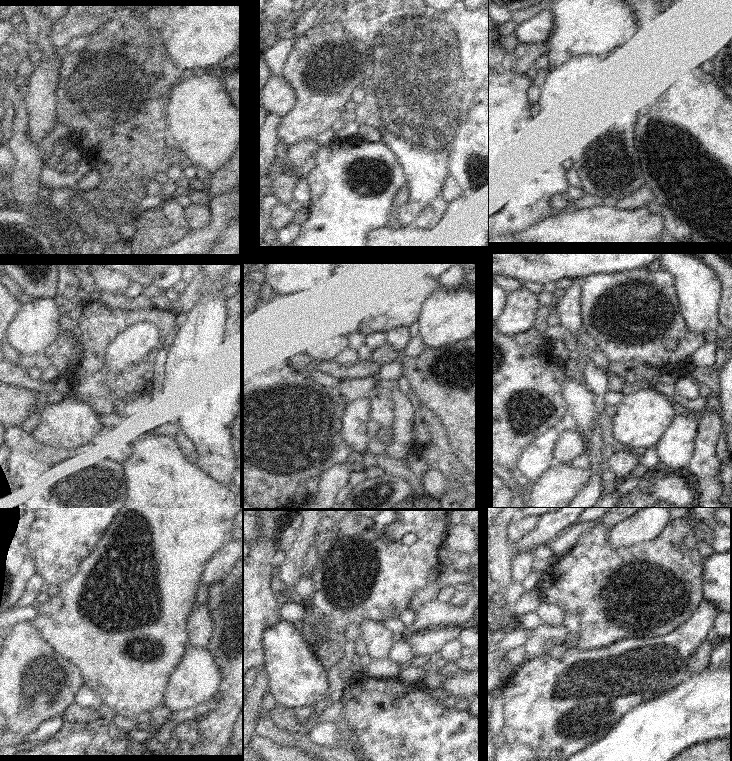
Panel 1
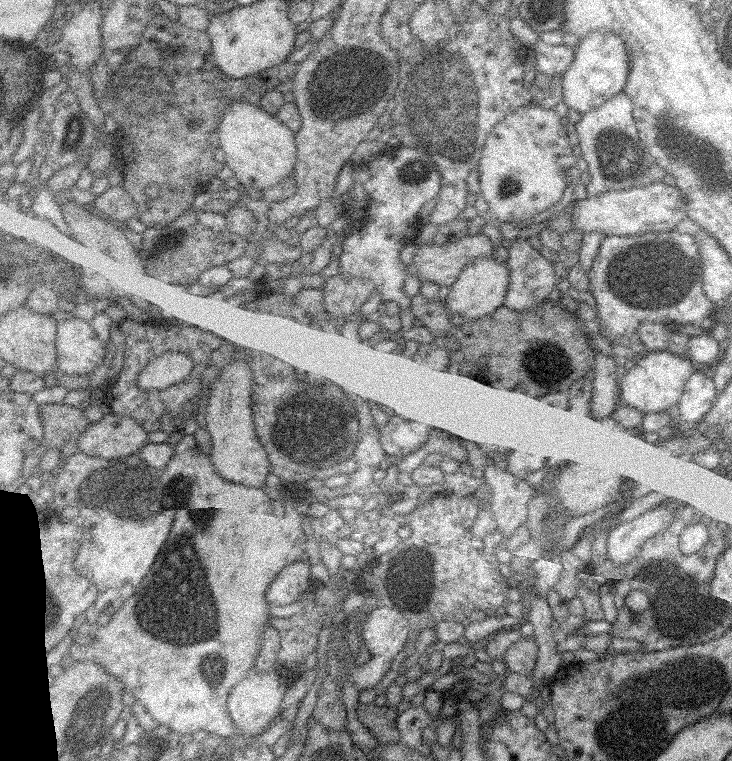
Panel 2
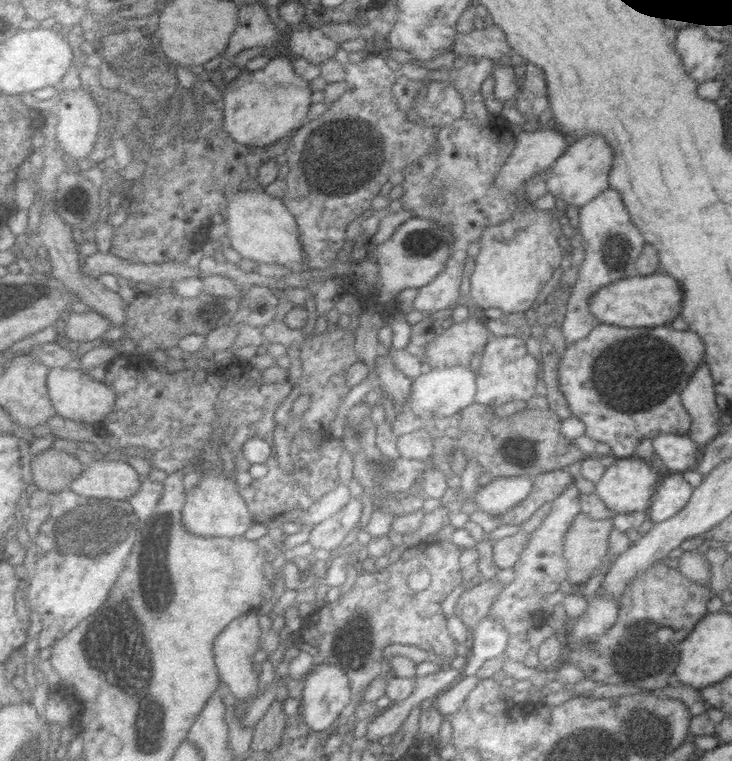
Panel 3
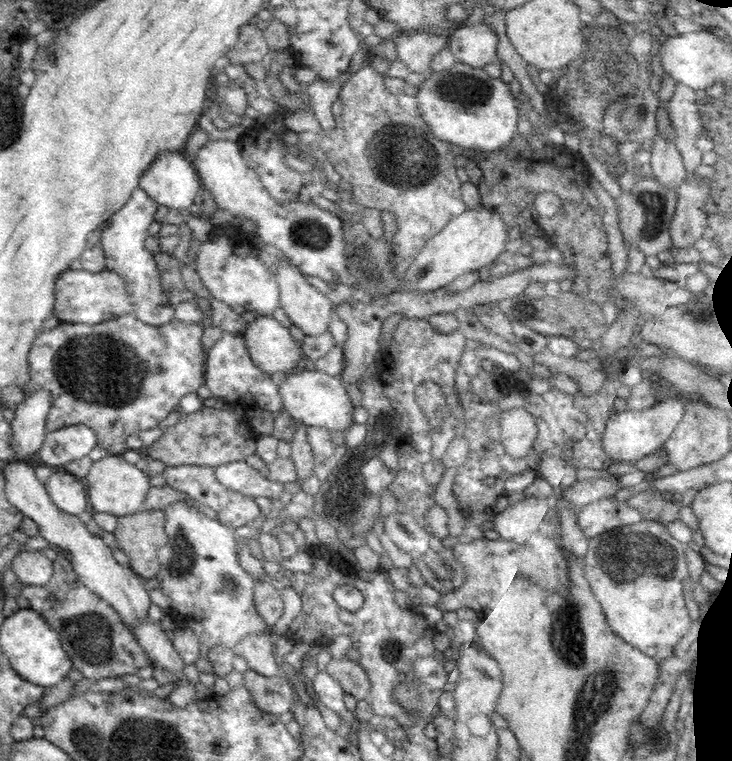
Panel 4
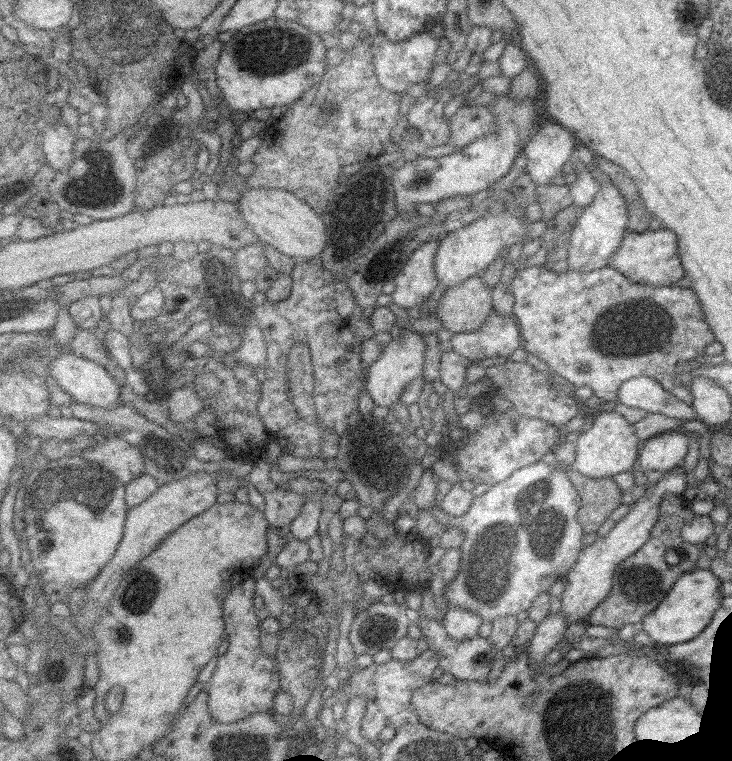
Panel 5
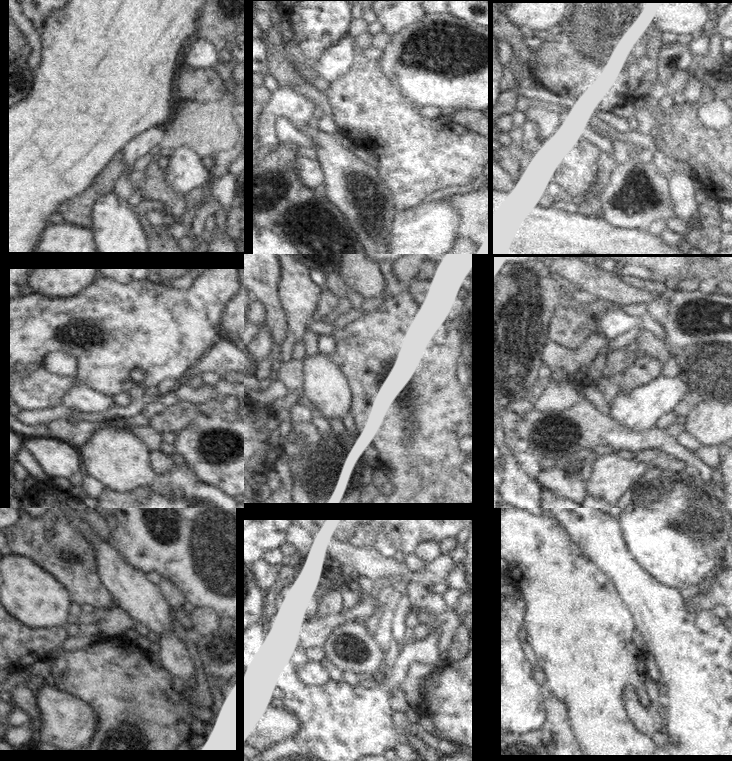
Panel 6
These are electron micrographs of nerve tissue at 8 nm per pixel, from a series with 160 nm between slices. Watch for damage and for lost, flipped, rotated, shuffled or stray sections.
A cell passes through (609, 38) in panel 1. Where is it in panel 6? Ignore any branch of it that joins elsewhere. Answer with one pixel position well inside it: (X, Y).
(186, 173)

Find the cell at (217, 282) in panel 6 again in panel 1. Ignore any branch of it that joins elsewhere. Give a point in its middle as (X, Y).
(631, 313)

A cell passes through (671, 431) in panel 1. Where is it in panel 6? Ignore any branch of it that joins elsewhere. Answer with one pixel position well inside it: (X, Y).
(59, 459)

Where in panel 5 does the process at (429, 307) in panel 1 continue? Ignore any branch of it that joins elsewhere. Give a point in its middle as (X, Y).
(401, 362)

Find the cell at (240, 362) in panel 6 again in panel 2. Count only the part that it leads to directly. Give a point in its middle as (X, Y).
(533, 277)

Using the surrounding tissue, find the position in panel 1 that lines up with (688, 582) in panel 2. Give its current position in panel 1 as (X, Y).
(676, 584)

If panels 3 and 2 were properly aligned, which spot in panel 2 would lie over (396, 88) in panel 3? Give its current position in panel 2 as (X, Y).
(398, 12)

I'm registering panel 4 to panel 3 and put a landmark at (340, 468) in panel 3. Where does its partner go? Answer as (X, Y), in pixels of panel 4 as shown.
(401, 466)

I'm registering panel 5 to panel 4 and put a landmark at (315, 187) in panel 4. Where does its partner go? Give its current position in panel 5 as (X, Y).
(409, 143)

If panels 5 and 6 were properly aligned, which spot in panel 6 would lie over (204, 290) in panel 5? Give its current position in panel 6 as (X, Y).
(545, 300)

